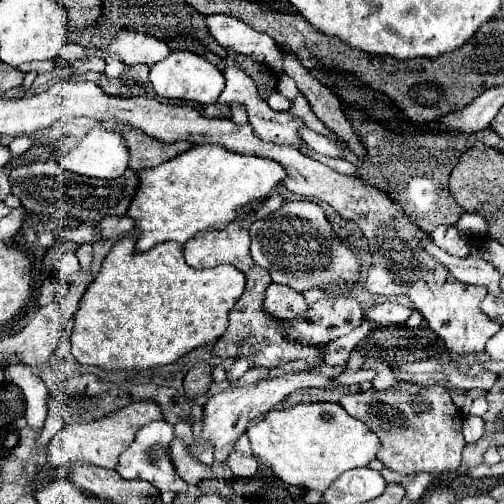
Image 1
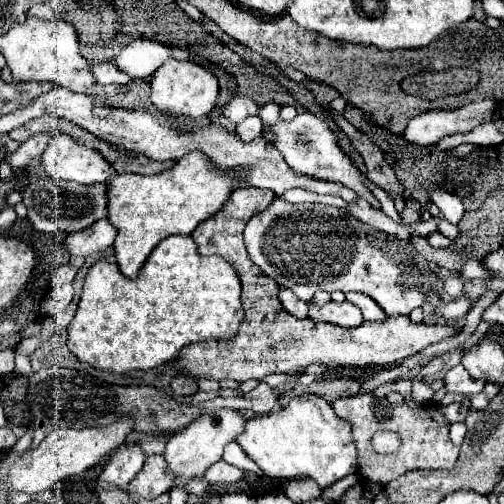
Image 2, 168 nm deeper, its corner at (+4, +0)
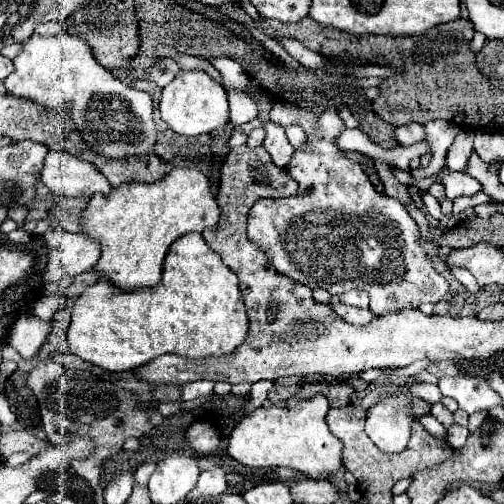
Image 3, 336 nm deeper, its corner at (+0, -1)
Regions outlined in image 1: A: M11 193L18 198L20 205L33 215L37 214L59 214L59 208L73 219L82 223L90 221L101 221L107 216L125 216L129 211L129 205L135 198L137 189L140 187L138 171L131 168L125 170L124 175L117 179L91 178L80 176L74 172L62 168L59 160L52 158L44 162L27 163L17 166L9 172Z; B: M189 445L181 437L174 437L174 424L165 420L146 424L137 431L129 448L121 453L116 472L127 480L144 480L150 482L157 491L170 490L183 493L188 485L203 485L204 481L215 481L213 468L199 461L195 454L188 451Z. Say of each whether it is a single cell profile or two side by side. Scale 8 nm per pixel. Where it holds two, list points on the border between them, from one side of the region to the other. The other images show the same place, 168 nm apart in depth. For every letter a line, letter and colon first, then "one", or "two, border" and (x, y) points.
A: one
B: two, border (174, 437), (169, 446), (169, 455), (176, 473), (187, 485)

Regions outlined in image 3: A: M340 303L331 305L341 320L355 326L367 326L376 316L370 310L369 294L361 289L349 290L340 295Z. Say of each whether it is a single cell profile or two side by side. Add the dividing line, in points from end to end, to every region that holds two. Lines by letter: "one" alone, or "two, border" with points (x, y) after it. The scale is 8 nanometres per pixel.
A: two, border (340, 302), (355, 306), (369, 309)

